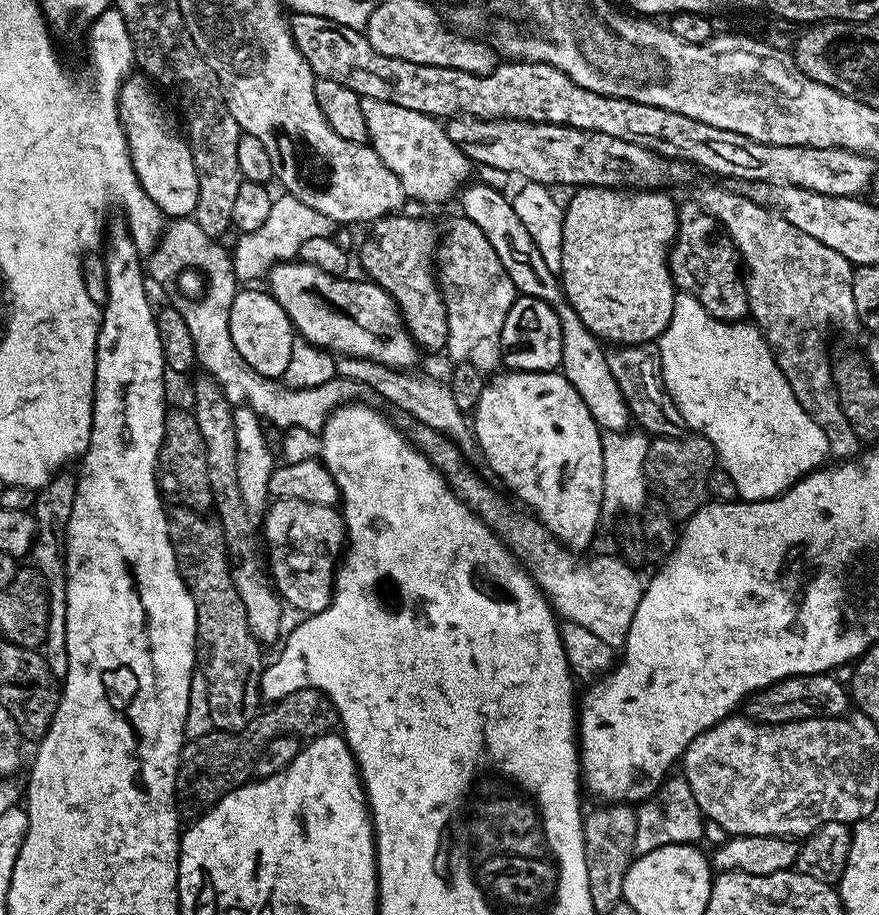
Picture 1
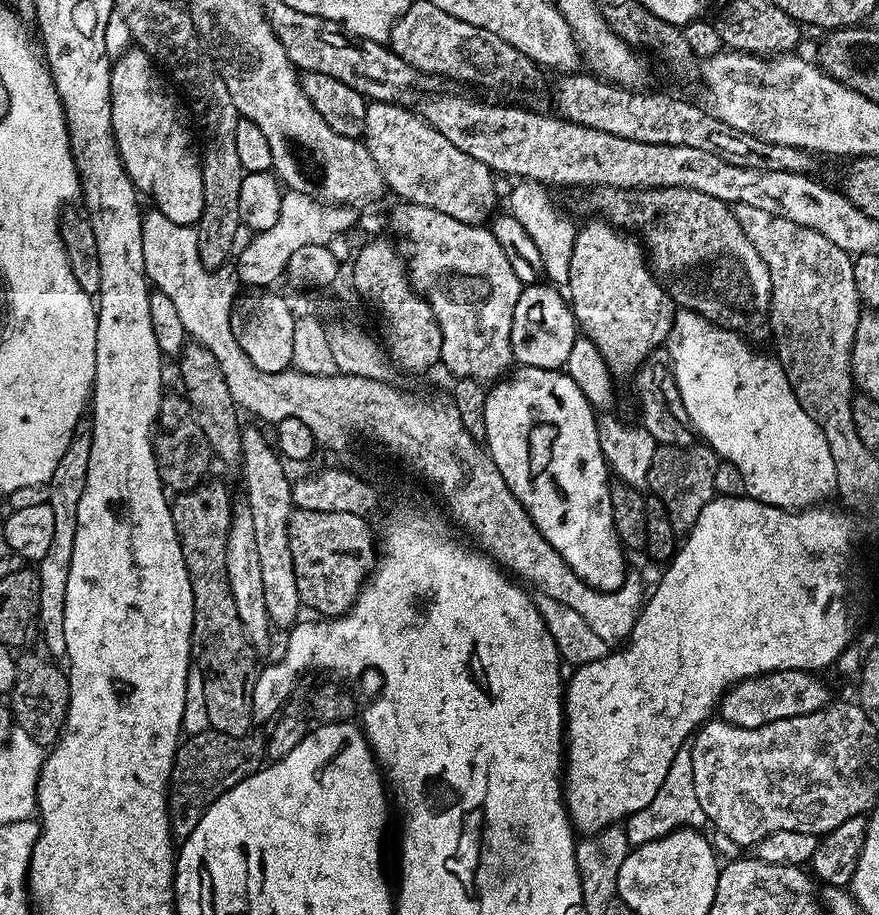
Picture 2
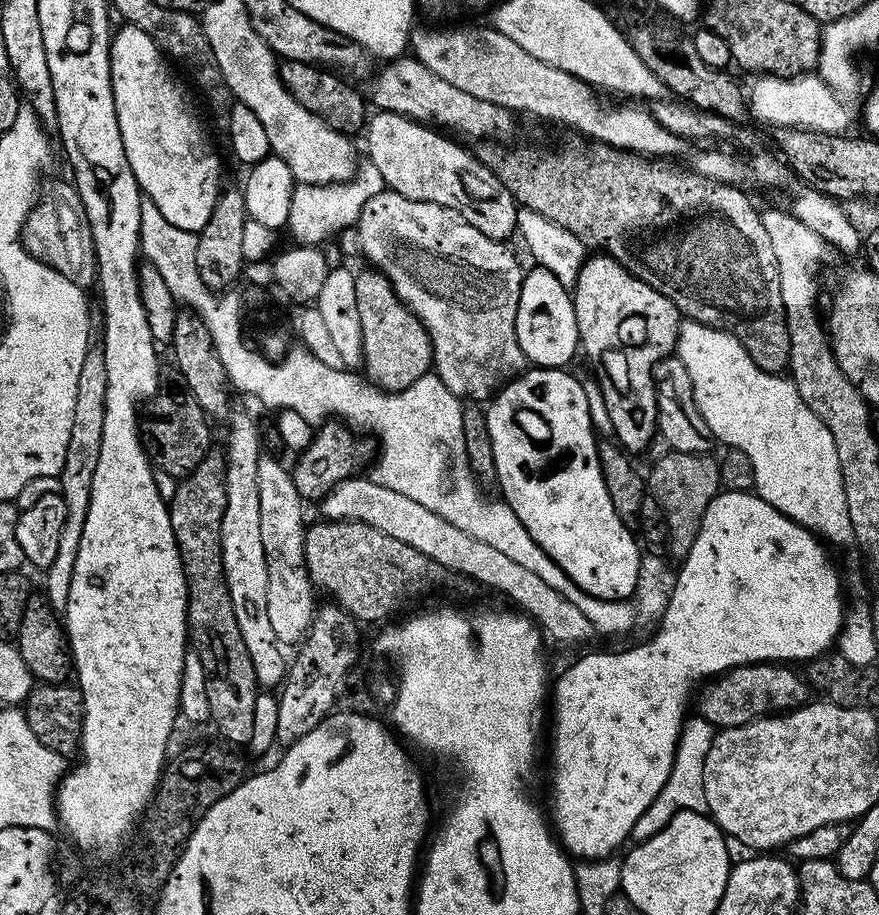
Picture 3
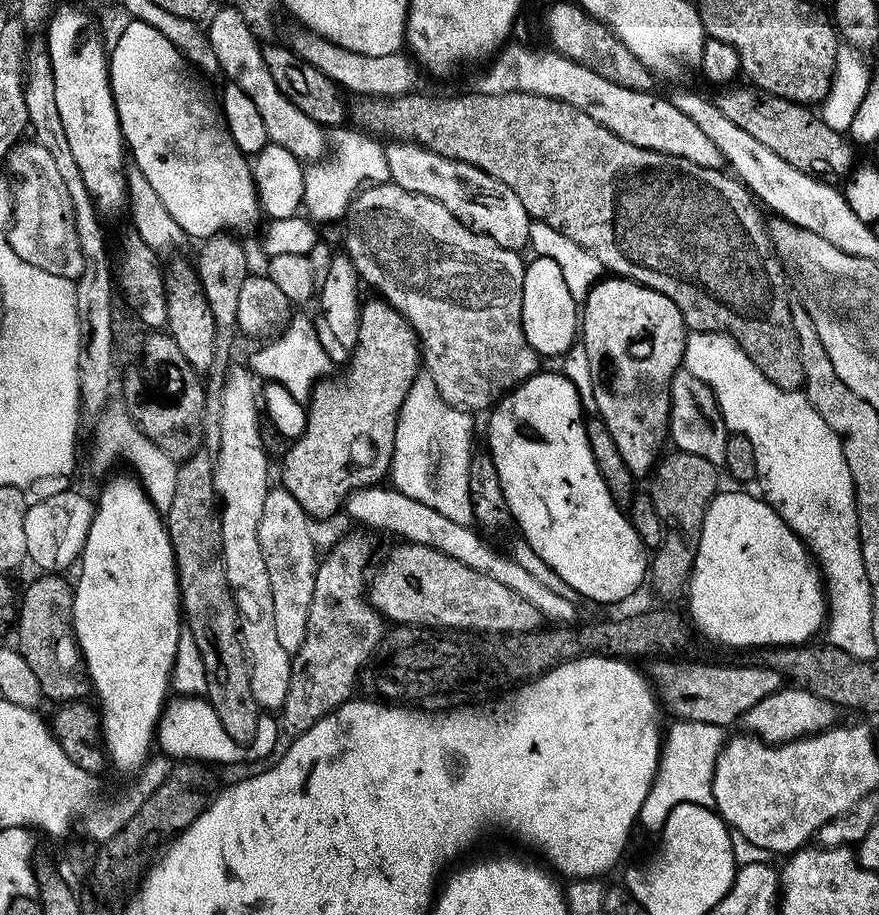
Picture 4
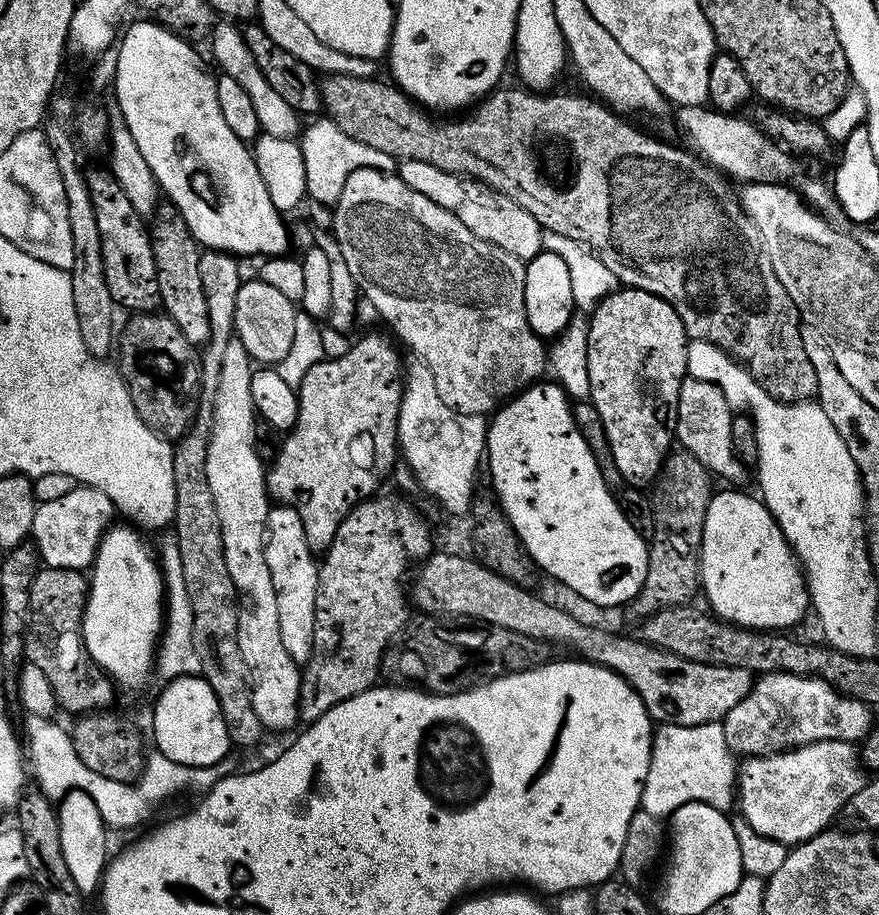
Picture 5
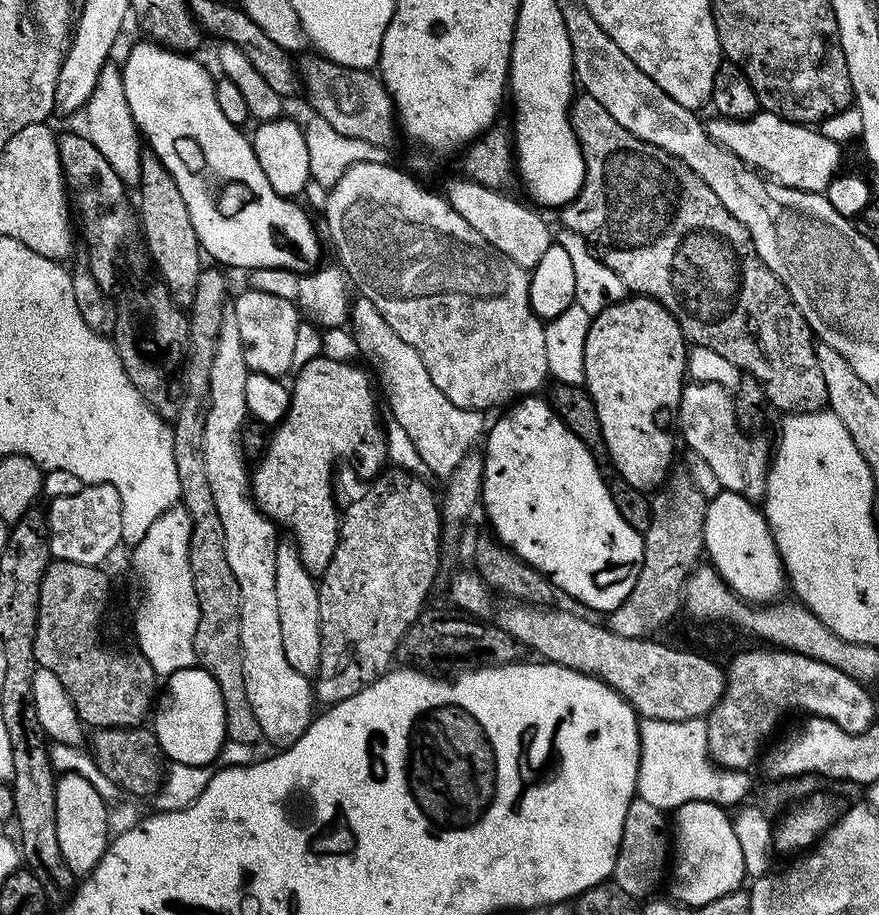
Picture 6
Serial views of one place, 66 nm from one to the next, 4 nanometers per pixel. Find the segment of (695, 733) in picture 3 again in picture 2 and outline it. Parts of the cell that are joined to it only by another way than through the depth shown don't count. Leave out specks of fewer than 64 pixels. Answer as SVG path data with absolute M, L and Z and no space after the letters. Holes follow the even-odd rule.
M685 746L678 750L674 762L670 762L670 770L666 770L666 778L654 794L654 798L642 810L638 810L626 821L628 843L632 848L640 848L664 836L670 836L677 830L700 830L708 824L702 806L698 806L698 794L694 794L694 766L692 765L692 749Z

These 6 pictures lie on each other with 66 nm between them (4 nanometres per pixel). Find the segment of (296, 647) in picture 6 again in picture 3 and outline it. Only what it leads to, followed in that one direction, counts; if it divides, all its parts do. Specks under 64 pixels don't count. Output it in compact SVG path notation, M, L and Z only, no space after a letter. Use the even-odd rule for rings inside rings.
M263 455L258 464L258 504L261 515L262 548L266 555L269 621L282 646L297 645L307 635L315 615L314 589L304 565L306 519L304 499L298 494L291 471Z

